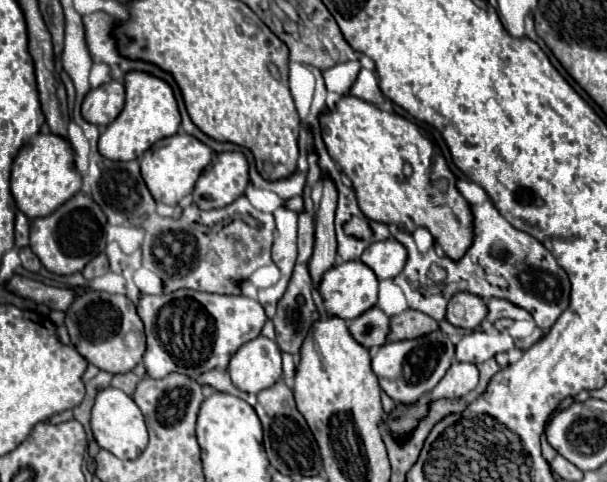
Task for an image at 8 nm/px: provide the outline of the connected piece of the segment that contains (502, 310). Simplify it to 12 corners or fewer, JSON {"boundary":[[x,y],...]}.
{"boundary":[[486,300],[488,322],[500,318],[530,320],[526,310],[500,300]]}

